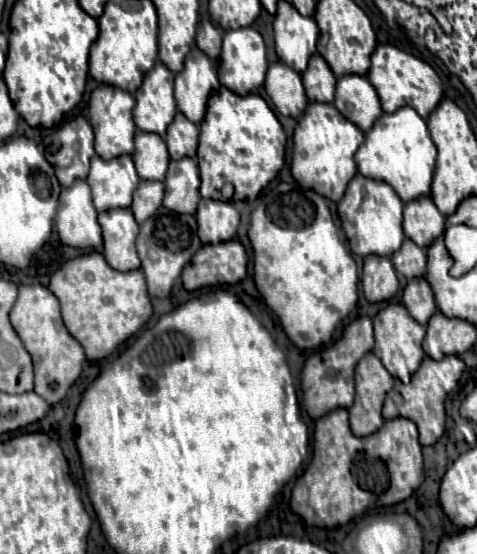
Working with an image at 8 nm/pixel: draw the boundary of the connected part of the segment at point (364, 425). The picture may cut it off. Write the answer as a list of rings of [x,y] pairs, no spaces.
[[[369,352],[355,368],[357,396],[349,408],[349,422],[355,436],[369,436],[381,428],[381,406],[385,394],[393,388],[393,376],[385,370],[381,360]]]

